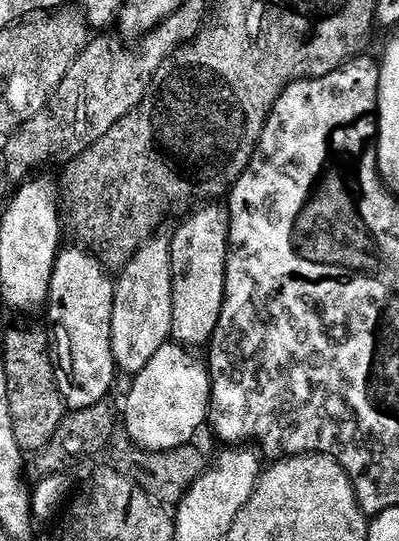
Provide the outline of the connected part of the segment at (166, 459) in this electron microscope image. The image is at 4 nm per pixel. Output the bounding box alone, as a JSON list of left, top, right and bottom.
[111,433,207,505]

